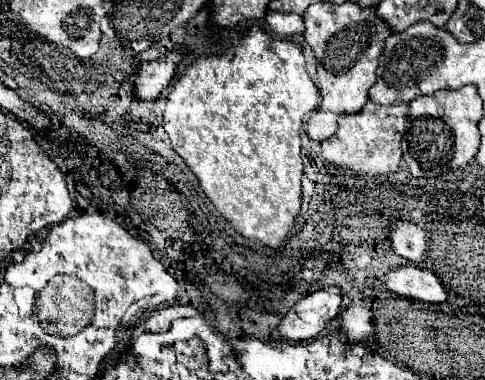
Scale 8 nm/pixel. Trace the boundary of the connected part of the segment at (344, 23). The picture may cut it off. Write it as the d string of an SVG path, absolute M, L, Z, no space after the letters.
M357 2L311 4L303 14L303 22L303 36L307 44L313 46L319 64L317 74L321 92L321 104L307 122L307 134L311 140L321 142L335 134L339 114L357 112L369 100L367 92L375 84L375 70L379 66L379 56L383 54L385 40L391 36L391 28L387 22L383 22L383 18L377 16L375 6L361 8Z

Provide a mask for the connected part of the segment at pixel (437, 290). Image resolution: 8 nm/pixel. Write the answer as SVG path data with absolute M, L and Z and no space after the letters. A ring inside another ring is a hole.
M413 264L397 266L383 276L383 284L387 290L395 292L397 296L439 304L447 300L447 292L437 280L437 276L429 270L417 268Z

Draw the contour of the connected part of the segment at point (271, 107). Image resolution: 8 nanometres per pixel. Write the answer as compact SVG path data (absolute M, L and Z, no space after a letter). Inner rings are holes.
M251 26L243 38L233 38L229 50L223 52L221 56L199 56L199 58L195 58L185 68L185 74L177 78L175 86L171 88L171 92L167 96L167 108L163 112L163 126L165 126L165 132L171 140L173 150L187 162L187 166L197 176L201 188L203 188L206 196L211 198L215 208L233 224L233 228L237 228L239 234L243 234L249 240L259 240L271 248L279 248L283 238L289 234L289 230L293 226L293 218L297 216L299 206L301 206L301 156L299 156L301 138L299 138L299 130L301 130L303 116L313 108L313 104L317 104L317 94L319 92L317 92L311 76L305 70L303 46L299 46L291 40L271 38L263 28Z

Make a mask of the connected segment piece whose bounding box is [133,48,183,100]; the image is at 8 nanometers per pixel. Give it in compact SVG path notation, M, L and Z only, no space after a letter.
M179 48L165 60L141 64L139 74L135 78L135 88L133 88L135 96L139 96L143 100L155 100L167 88L169 80L173 78L175 68L181 62L181 52L183 52L183 48Z

